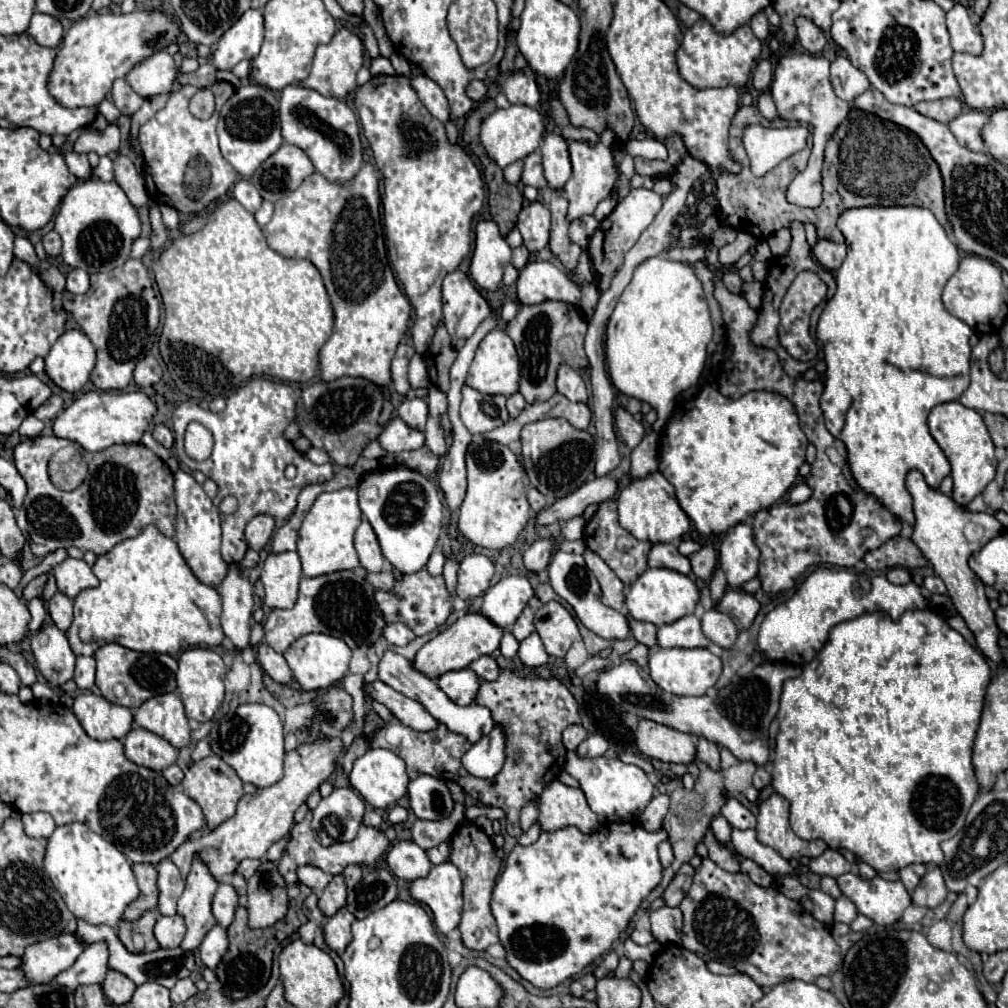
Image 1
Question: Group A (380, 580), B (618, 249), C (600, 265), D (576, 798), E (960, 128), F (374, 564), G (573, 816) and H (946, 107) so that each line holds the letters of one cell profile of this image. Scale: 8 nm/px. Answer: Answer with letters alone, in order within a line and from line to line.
A
B C
D G
E
F
H

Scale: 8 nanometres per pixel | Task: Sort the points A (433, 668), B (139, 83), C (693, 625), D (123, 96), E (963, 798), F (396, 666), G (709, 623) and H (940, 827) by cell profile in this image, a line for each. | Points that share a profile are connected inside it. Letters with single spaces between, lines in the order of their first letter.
A
B
C
D
E H
F
G

